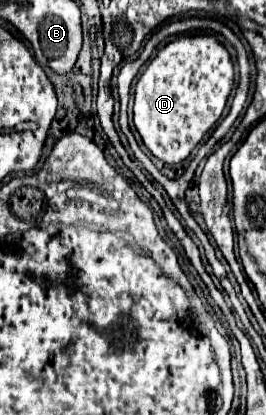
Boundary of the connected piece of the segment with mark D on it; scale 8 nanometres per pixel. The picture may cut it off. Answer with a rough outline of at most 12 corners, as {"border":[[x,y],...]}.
{"border":[[213,37],[165,45],[135,87],[145,147],[181,163],[233,87]]}

